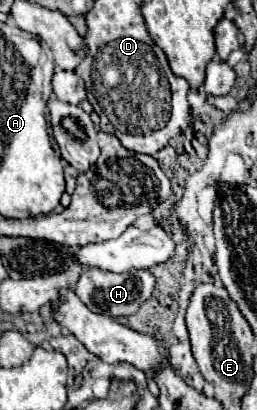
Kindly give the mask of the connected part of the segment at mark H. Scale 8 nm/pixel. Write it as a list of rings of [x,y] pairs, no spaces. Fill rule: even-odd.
[[[87,268],[75,288],[79,300],[95,314],[107,314],[111,318],[133,316],[143,302],[147,302],[155,288],[155,276],[149,270],[129,270],[123,274],[113,274],[101,268]],[[97,290],[97,292],[95,292]]]

